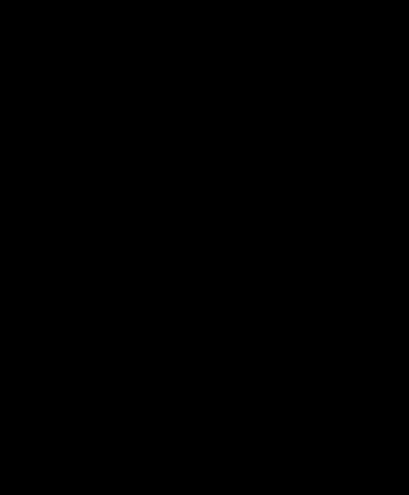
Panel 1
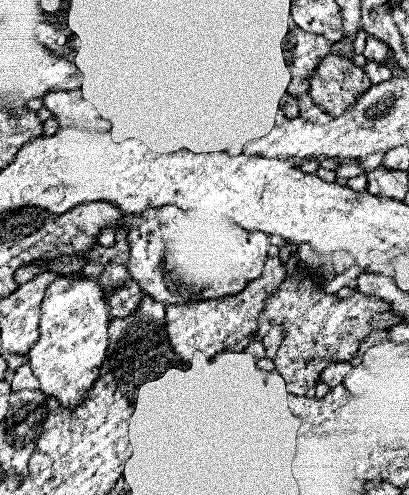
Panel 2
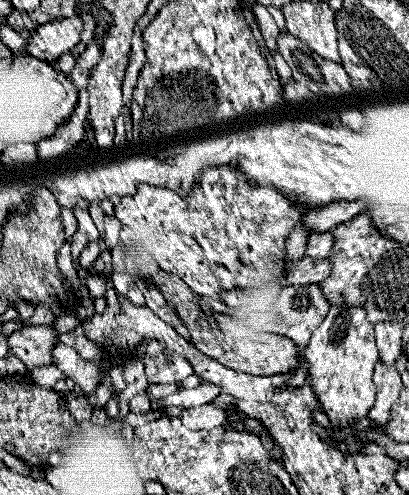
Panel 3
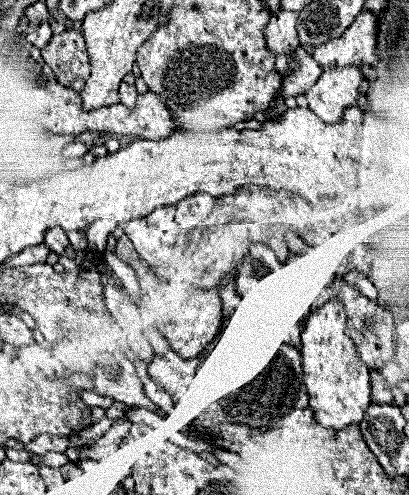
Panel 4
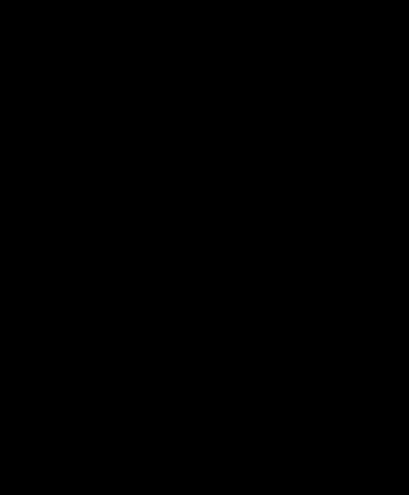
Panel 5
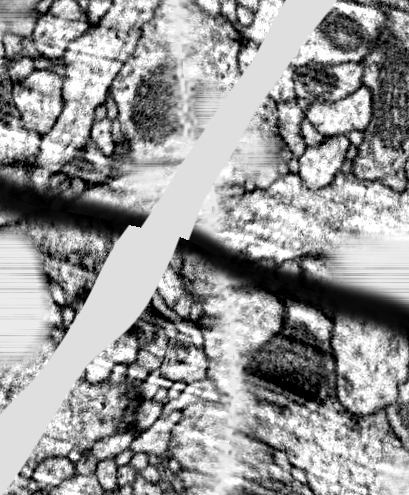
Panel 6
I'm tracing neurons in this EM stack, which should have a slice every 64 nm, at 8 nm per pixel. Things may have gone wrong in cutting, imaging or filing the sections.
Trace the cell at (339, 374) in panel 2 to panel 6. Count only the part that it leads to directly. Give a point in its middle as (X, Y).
(120, 349)

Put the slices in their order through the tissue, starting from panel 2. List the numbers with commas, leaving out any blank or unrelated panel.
2, 4, 6, 3

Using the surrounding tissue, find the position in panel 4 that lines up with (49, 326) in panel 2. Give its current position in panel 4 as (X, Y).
(347, 347)

